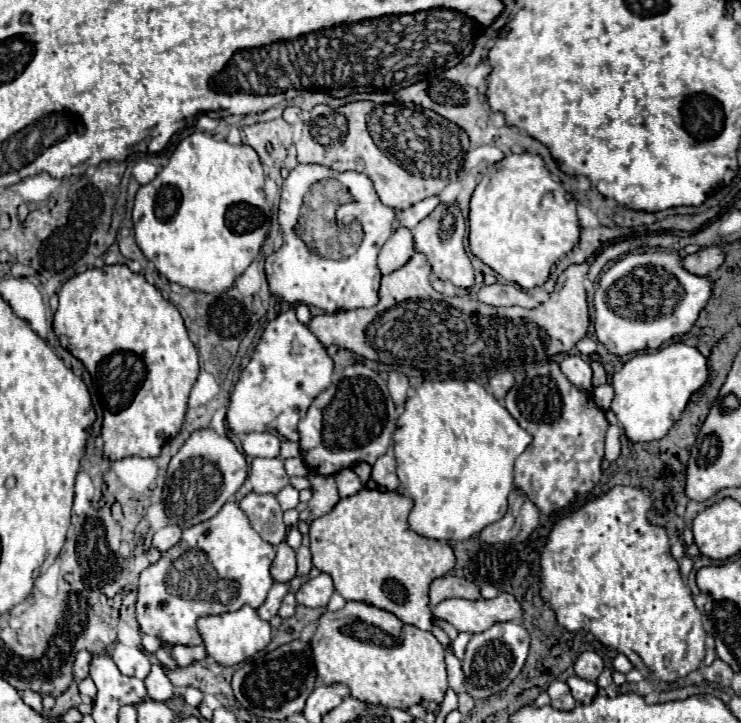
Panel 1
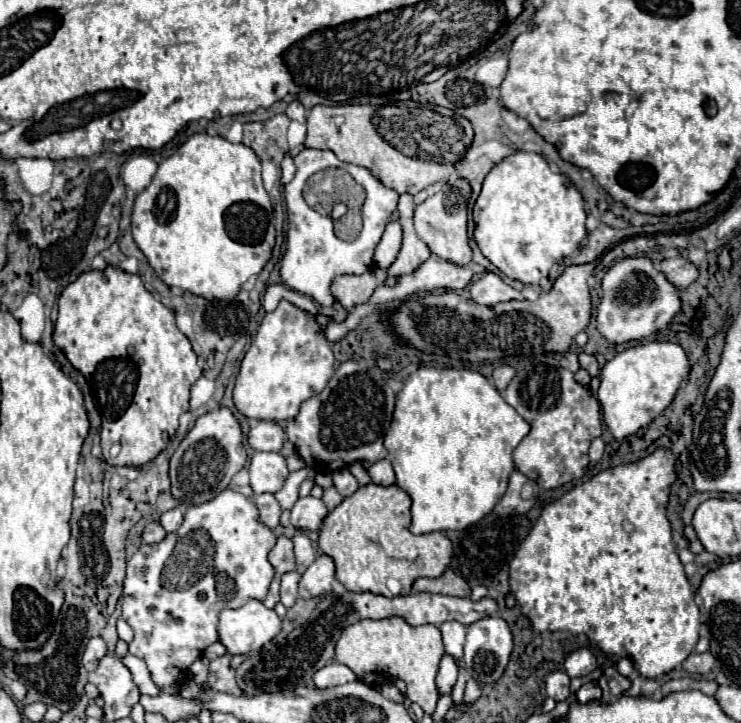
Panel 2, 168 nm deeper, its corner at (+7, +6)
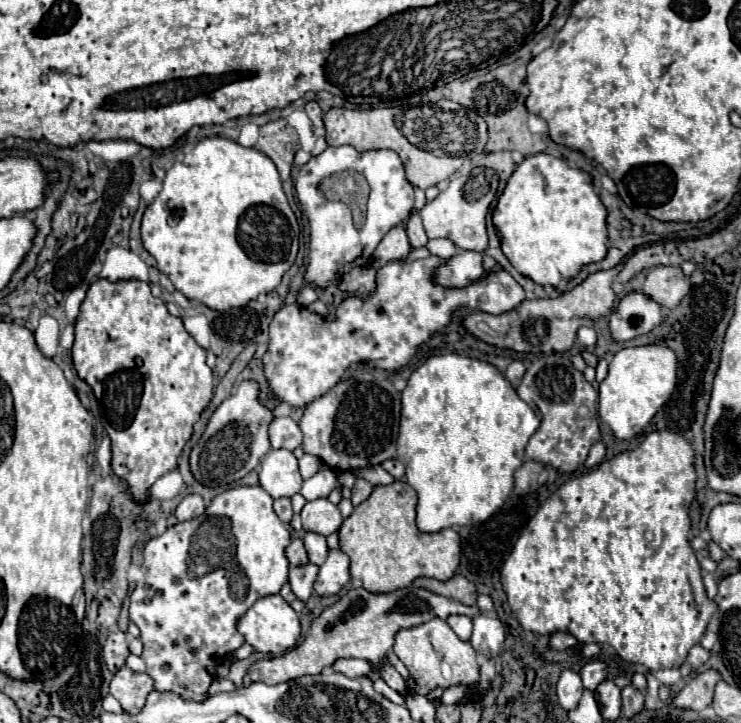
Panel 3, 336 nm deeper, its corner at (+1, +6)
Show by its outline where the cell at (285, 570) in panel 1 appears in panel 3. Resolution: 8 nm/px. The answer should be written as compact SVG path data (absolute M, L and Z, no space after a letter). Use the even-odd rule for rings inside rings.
M297 538L287 546L285 554L287 554L287 558L289 558L289 564L291 564L291 566L303 566L303 564L307 564L307 562L309 562L309 558L307 558L307 550L305 550L303 542L301 542L301 540L297 540Z

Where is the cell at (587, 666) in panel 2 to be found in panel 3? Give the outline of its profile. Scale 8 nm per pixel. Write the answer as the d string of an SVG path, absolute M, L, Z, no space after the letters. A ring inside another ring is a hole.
M589 660L581 666L579 674L583 678L583 686L587 690L595 690L607 678L607 666L601 660Z

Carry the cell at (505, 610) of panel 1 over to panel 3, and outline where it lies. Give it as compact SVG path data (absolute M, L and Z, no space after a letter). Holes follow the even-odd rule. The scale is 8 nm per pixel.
M353 588L343 598L339 598L333 606L325 608L321 616L317 616L309 628L309 634L305 636L303 644L287 650L283 656L273 656L267 660L255 662L249 672L245 674L243 684L249 686L251 682L265 682L265 684L279 684L287 680L295 680L305 674L319 674L323 668L333 666L339 658L365 658L379 666L381 678L399 694L405 694L407 684L401 678L401 674L385 662L385 654L393 646L393 638L397 630L401 628L413 628L423 622L429 622L431 616L447 618L451 614L465 614L473 618L477 614L477 608L465 606L461 602L455 602L451 598L433 594L423 588L401 588L387 594L371 594L365 588Z

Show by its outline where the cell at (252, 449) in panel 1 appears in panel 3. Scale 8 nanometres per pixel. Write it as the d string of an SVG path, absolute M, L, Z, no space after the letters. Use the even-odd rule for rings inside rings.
M287 416L275 418L271 422L269 438L271 438L273 448L285 448L285 450L295 450L303 442L303 434L301 434L299 424Z

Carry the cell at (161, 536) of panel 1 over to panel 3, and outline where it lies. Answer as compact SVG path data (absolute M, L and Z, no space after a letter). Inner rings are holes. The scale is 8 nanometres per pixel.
M189 494L181 500L181 504L175 510L175 516L179 522L185 522L193 516L201 516L205 512L205 500L199 494Z

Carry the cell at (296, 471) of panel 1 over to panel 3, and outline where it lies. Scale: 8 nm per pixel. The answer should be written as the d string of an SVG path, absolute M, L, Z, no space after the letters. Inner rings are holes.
M305 454L301 460L299 460L299 470L301 470L301 476L303 478L311 478L321 466L321 460L317 456L311 456L311 454Z

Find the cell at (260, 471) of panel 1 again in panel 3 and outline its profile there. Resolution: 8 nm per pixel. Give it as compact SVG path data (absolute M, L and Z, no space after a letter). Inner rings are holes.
M269 450L261 460L259 482L271 498L291 498L301 490L303 478L299 474L297 458L289 450Z

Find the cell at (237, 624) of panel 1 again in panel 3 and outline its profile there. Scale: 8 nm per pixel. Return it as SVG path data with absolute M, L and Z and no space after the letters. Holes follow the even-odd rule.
M271 594L271 596L259 598L247 610L247 614L241 616L237 628L245 636L247 644L251 644L257 652L263 652L263 654L281 654L281 652L293 648L295 642L297 642L297 638L299 638L299 634L301 634L299 614L279 594Z

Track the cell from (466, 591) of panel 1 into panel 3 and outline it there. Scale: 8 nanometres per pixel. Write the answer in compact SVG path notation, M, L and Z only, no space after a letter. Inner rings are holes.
M453 576L447 582L439 582L439 580L433 580L433 578L417 578L413 584L419 586L419 588L425 588L425 590L431 590L433 594L447 596L455 602L467 604L467 606L475 606L477 596L479 596L477 588L463 576Z

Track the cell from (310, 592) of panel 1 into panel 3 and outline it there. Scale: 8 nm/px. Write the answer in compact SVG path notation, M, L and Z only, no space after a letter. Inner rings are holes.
M331 550L325 564L319 568L319 576L315 582L315 592L321 596L337 594L347 582L351 580L349 574L349 558L343 550Z

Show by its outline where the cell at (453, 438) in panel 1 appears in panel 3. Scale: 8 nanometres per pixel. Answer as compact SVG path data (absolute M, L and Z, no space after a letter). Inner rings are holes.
M441 354L441 356L431 356L423 366L419 366L411 374L407 388L403 390L403 408L401 408L401 424L399 424L399 438L397 438L397 460L403 462L403 466L407 470L407 484L413 486L419 496L417 528L421 532L439 532L439 530L451 528L451 526L467 526L467 524L485 522L509 498L509 494L513 490L513 474L523 464L525 444L537 428L539 428L539 418L537 418L535 410L517 396L515 388L507 382L507 378L493 364L477 360L477 358L469 358L469 356L459 356L459 354Z

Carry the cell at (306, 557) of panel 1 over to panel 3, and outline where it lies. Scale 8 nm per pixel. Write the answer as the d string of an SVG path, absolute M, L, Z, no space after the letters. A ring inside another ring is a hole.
M305 532L305 548L307 548L307 554L309 554L309 562L311 564L317 564L321 566L329 554L329 548L327 548L327 542L325 542L325 536L317 534L317 532Z

